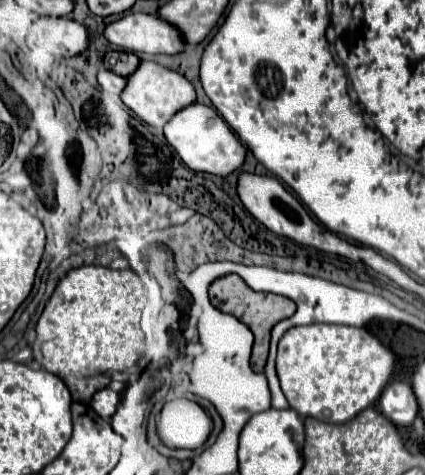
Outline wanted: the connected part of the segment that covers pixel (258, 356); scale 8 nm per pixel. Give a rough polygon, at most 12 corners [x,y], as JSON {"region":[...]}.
{"region":[[239,275],[209,287],[211,303],[253,331],[253,371],[267,363],[273,325],[291,299],[253,291]]}

